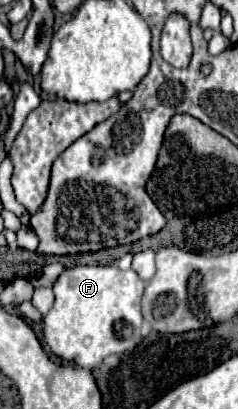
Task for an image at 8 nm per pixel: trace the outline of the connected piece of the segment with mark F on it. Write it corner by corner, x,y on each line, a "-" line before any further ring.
76,266
76,268
64,270
52,284
52,290
56,300
52,310
44,316
44,340
50,346
50,352
54,356
72,360
82,368
98,368
102,366
106,356
134,350
136,344
142,340
140,298
144,292
144,282
134,270
124,272
116,266

